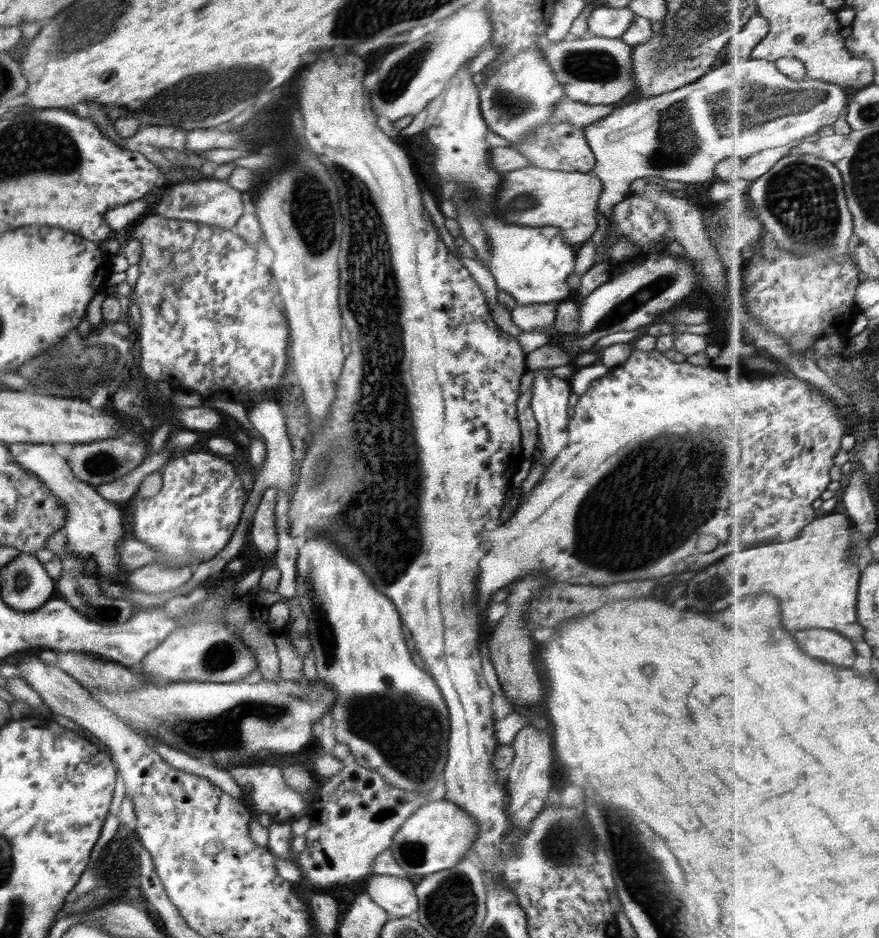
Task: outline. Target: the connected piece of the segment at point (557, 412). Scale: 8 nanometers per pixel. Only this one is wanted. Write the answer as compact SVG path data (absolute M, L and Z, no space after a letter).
M552 368L550 369L538 369L534 371L530 369L530 372L534 374L534 383L532 383L532 400L531 400L531 410L533 412L534 419L537 423L537 431L539 434L539 443L541 444L541 463L545 467L555 460L556 455L566 446L568 442L568 397L571 393L571 384L566 380L552 375Z

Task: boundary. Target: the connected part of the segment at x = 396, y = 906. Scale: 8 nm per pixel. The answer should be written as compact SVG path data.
M372 873L364 882L368 884L366 888L367 896L378 906L384 908L384 910L389 914L392 919L399 919L408 917L412 920L417 920L417 910L418 910L418 898L415 894L415 885L412 882L408 882L408 878L392 876L389 874L376 874Z

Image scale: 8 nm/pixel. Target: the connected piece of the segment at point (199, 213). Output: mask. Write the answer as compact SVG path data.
M203 177L199 180L188 179L170 184L169 187L168 196L164 194L154 210L158 216L200 222L233 231L238 219L243 215L242 192L232 188L225 180Z

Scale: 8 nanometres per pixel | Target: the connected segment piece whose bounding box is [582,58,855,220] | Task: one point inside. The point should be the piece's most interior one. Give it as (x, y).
(741, 107)

